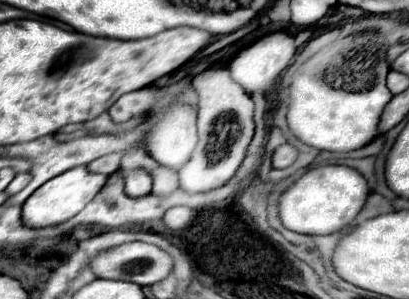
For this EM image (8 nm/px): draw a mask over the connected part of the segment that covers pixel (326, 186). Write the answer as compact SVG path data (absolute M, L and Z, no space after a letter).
M322 165L298 177L278 199L278 217L282 225L296 233L326 235L350 225L366 203L370 189L366 179L346 165Z

